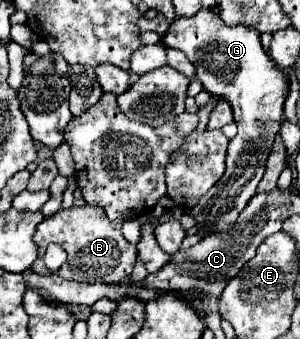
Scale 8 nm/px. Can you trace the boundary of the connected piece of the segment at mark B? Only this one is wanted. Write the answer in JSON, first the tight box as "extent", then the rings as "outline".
{"extent":[32,206,138,282],"outline":[[[82,206],[82,208],[68,208],[68,210],[58,210],[50,218],[44,218],[44,222],[38,224],[38,230],[34,234],[34,242],[38,246],[38,258],[32,264],[32,270],[38,274],[48,274],[50,270],[44,266],[42,256],[46,252],[46,246],[50,242],[60,244],[68,260],[60,266],[58,274],[66,280],[76,280],[76,282],[120,282],[132,272],[132,266],[138,258],[136,246],[130,246],[126,238],[122,236],[120,230],[122,222],[110,222],[106,212],[96,206]]]}

